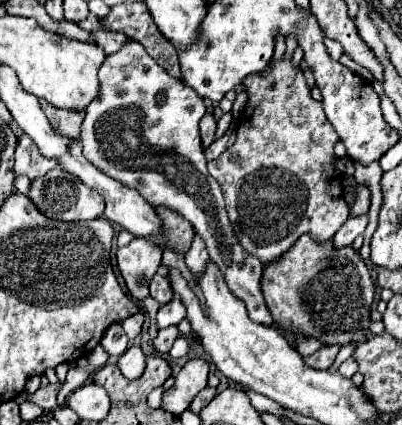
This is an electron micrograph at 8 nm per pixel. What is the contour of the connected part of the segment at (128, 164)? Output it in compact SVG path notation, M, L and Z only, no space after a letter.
M133 40L117 54L107 56L99 70L99 78L101 94L87 106L81 126L85 158L127 188L135 188L149 204L171 208L187 218L197 236L203 238L229 290L245 302L249 318L271 326L273 316L259 286L263 264L237 242L221 188L207 172L207 160L199 138L199 120L205 114L203 98L169 76L153 62L145 48Z

